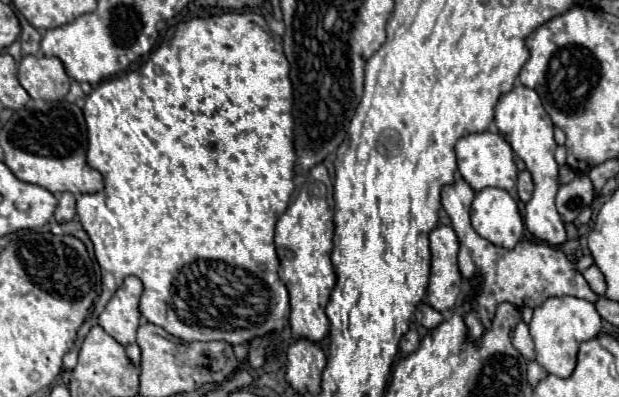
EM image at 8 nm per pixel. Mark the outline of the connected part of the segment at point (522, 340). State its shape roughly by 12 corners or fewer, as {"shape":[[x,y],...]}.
{"shape":[[525,321],[515,327],[513,345],[533,359],[533,341]]}

